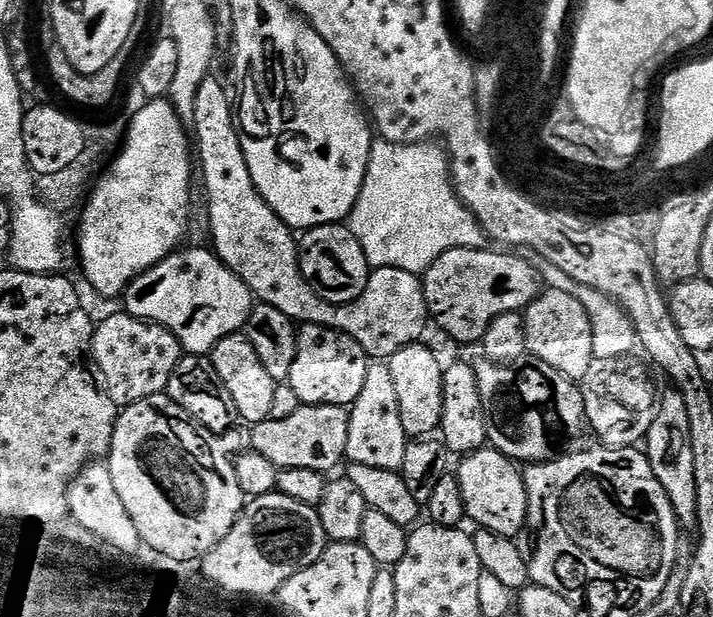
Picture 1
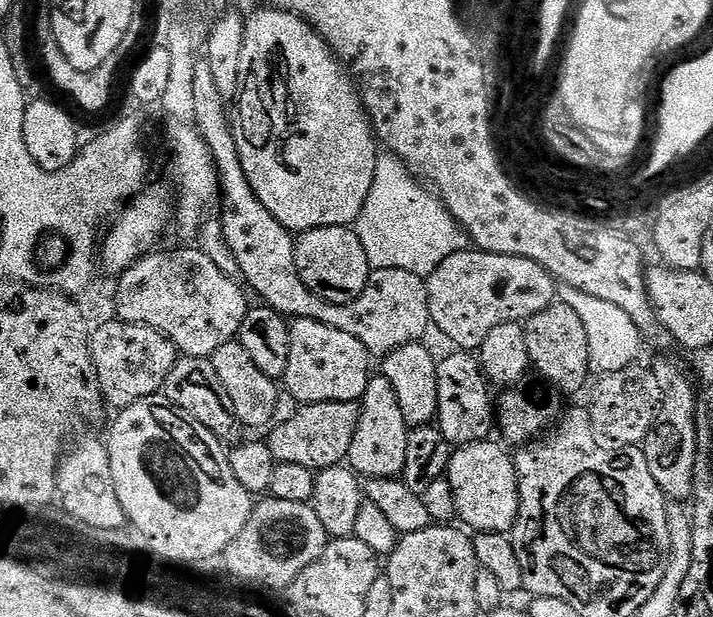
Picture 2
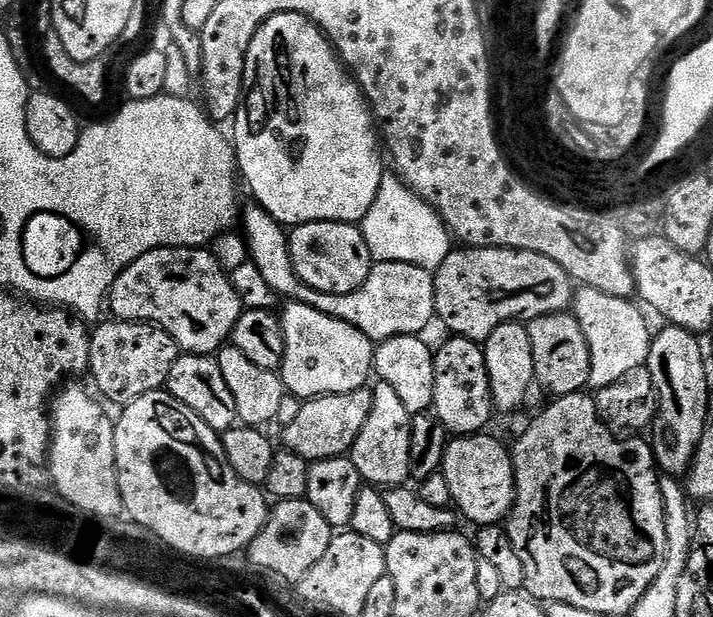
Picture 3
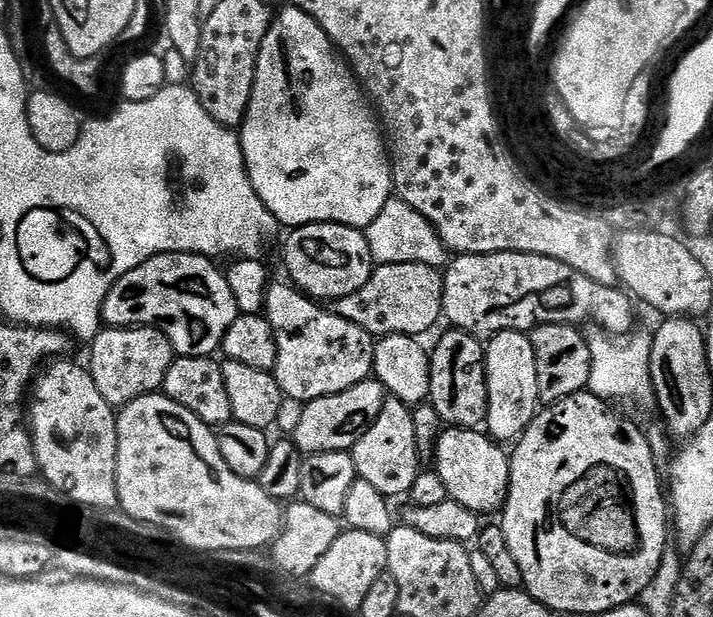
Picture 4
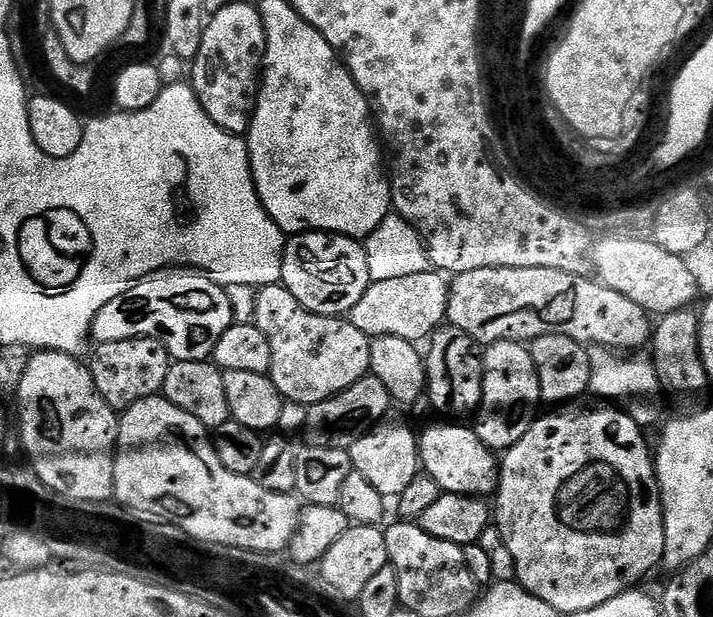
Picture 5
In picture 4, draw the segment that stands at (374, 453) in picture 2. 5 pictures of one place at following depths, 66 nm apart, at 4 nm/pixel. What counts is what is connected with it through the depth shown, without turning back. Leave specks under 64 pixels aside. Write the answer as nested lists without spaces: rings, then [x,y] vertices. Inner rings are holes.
[[[385,399],[382,414],[378,414],[374,426],[362,434],[351,453],[359,479],[370,482],[370,486],[382,490],[382,494],[389,498],[407,497],[410,486],[414,486],[414,478],[418,478],[422,470],[422,461],[416,452],[412,408],[401,400]]]

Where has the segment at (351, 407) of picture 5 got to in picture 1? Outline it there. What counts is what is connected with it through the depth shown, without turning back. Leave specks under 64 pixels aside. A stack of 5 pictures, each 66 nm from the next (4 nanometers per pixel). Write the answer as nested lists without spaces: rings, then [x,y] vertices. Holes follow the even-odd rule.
[[[306,404],[290,414],[290,418],[281,420],[267,420],[255,425],[251,429],[251,447],[262,458],[270,458],[278,469],[293,468],[294,470],[314,470],[325,474],[331,473],[331,468],[336,468],[340,463],[343,465],[346,460],[346,442],[350,438],[350,412],[348,408],[338,406],[326,406],[325,404]]]

